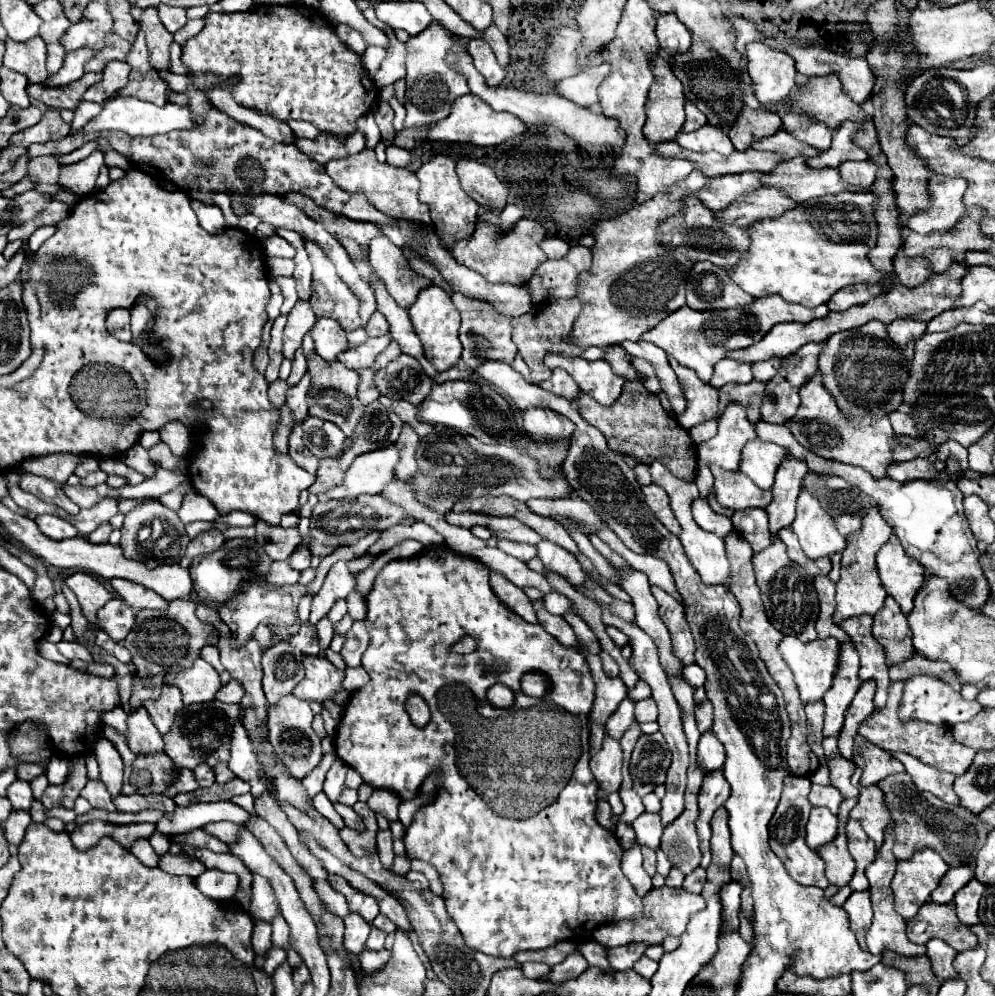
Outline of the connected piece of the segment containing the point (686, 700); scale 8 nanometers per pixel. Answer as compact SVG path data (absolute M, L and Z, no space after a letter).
M669 676L667 678L671 682L671 688L673 688L673 694L677 698L677 702L681 704L681 708L685 712L693 712L693 688L679 676Z

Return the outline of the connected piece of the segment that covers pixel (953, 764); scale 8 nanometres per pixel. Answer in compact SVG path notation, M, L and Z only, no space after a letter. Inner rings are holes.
M903 680L891 682L887 706L885 706L883 710L875 710L875 712L859 726L859 734L865 736L869 742L877 744L879 748L887 750L887 752L907 752L907 754L919 758L923 764L935 766L935 768L939 768L939 770L943 770L943 772L951 772L951 774L955 774L955 776L963 774L963 772L971 766L971 762L973 762L973 758L975 758L975 750L973 750L973 748L967 748L967 746L961 746L959 742L955 742L955 738L951 736L951 730L949 730L947 726L929 724L929 722L923 722L923 720L909 720L909 722L899 720L897 708L899 708L899 704L901 704L903 686L905 686Z

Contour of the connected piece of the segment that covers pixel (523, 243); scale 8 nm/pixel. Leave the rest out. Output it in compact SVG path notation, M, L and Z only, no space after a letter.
M481 218L477 220L477 228L467 240L459 240L451 244L449 252L453 258L479 272L487 282L507 282L507 284L527 284L529 278L533 276L535 268L547 260L545 252L539 248L539 244L547 238L545 228L531 218L521 218L509 232L499 232L495 226L485 224Z

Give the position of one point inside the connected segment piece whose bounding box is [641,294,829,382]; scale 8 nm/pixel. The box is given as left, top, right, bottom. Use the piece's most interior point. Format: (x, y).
(712, 333)

